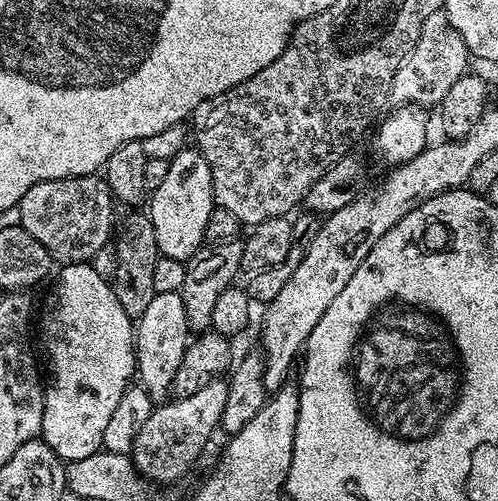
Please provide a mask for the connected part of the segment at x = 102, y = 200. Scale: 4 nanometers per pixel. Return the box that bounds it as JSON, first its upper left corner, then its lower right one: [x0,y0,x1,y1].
[17,176,116,266]

